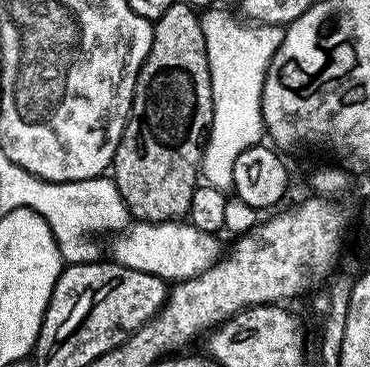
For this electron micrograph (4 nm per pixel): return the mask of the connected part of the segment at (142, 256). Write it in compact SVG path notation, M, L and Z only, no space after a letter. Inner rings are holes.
M165 220L163 224L134 222L113 237L113 263L147 272L167 282L190 280L208 270L220 259L218 252L219 237L212 232L196 230L189 222Z

